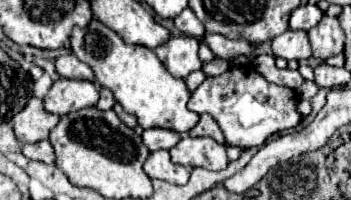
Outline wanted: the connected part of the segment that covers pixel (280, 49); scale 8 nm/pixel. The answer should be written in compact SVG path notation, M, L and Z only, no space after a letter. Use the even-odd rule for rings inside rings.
M286 31L278 37L272 39L272 53L274 57L284 57L284 59L308 59L312 55L308 35L304 31Z

